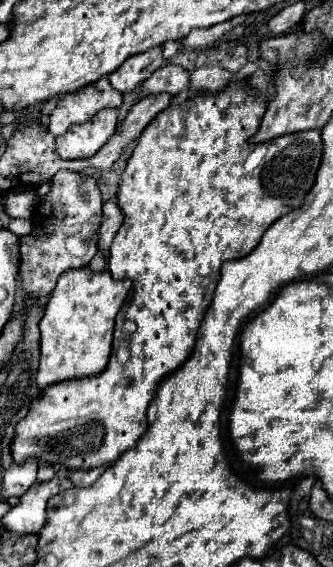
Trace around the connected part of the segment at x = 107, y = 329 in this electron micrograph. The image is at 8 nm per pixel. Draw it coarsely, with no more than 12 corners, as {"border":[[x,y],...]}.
{"border":[[65,272],[39,322],[37,386],[95,376],[129,280]]}

